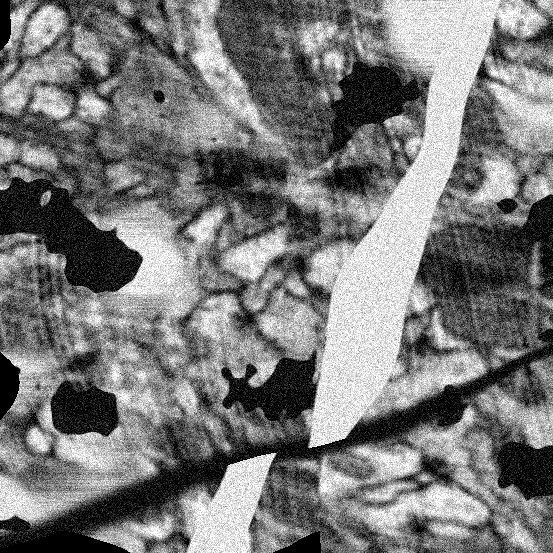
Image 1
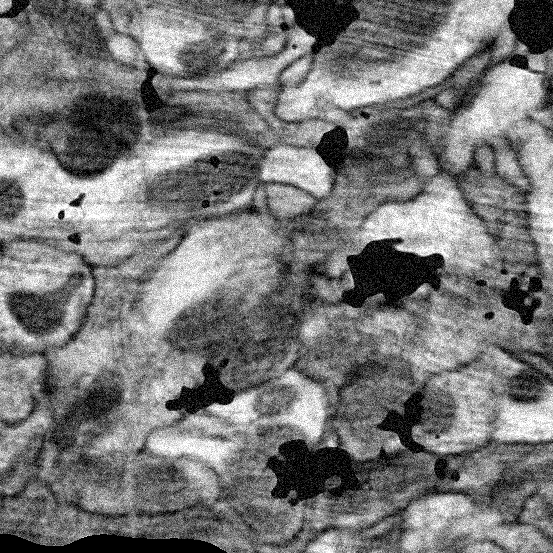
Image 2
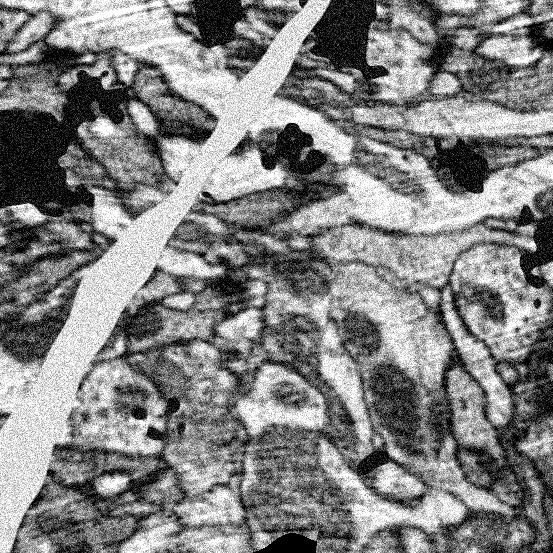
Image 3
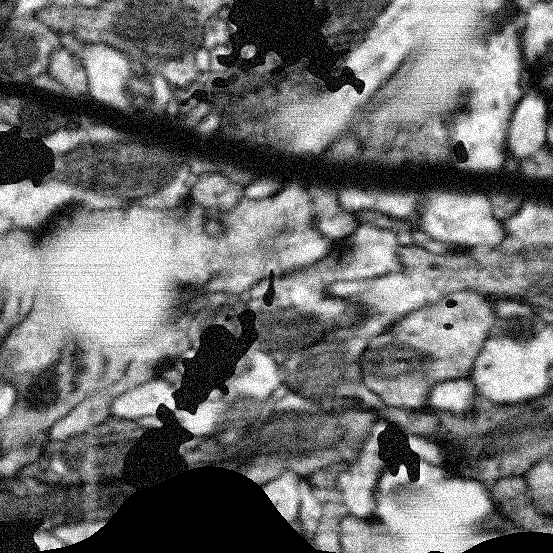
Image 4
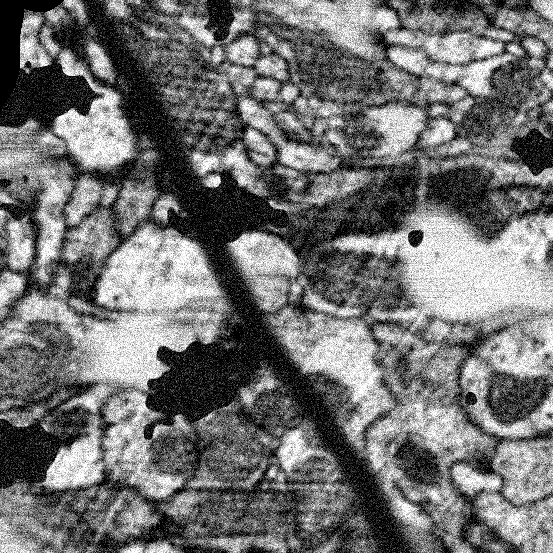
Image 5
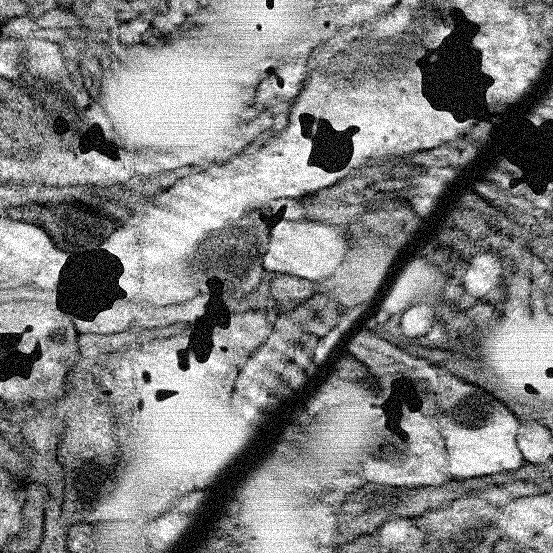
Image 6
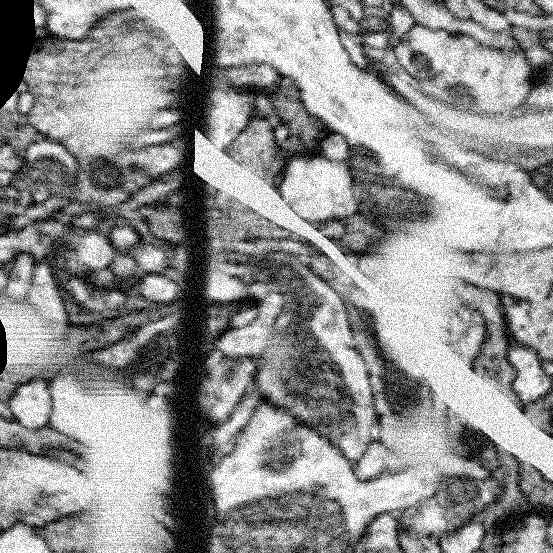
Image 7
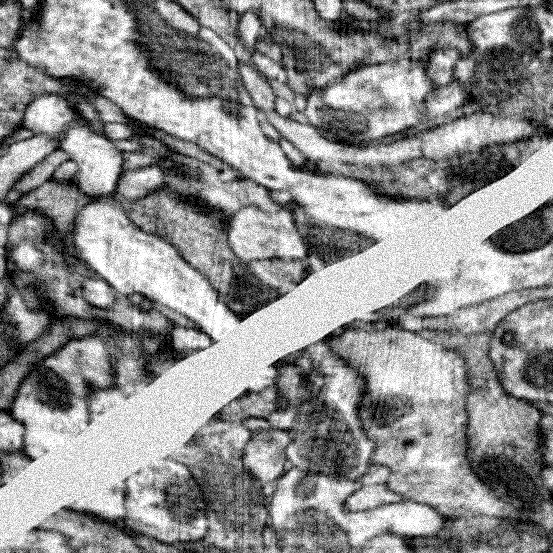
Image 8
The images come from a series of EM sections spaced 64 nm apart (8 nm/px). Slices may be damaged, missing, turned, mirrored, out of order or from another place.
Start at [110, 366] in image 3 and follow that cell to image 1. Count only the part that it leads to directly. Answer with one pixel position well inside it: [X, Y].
[131, 385]

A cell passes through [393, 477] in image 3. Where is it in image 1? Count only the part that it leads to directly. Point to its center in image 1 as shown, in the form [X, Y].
[384, 494]

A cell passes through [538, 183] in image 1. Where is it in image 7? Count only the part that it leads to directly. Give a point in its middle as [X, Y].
[544, 95]

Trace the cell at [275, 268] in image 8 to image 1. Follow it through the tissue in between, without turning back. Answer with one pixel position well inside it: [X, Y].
[413, 331]

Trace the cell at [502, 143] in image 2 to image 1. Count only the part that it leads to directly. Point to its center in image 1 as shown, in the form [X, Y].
[124, 175]

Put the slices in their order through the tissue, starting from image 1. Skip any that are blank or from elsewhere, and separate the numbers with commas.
1, 4, 5, 2, 8, 6, 7, 3

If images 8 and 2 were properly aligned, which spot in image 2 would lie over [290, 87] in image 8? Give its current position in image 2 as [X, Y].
[264, 22]

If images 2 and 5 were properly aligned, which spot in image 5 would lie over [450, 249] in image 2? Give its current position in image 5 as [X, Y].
[155, 285]

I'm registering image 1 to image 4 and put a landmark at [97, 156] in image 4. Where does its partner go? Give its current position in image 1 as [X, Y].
[521, 313]

